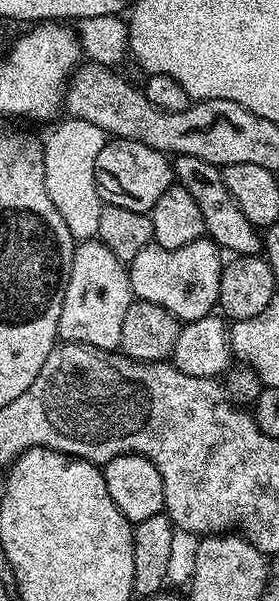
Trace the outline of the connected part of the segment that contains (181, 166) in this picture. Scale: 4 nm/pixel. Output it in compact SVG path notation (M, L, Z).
M179 155L172 161L172 171L179 185L186 191L190 191L194 203L198 203L198 211L202 211L205 234L211 240L227 252L229 249L229 254L232 255L256 255L261 252L261 234L257 226L252 225L250 219L246 219L246 215L242 215L242 207L234 203L224 182L221 166L206 163L206 159L198 159L194 155Z

